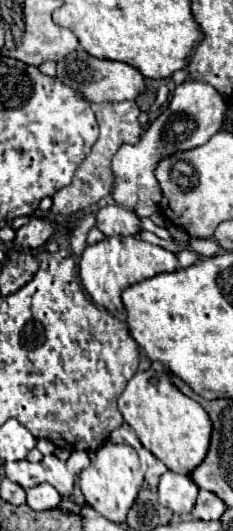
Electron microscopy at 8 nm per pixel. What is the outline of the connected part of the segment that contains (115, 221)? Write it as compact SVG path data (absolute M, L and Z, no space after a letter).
M109 205L97 211L97 229L101 229L107 237L111 235L137 235L141 231L139 217L135 211L129 211L121 205Z

